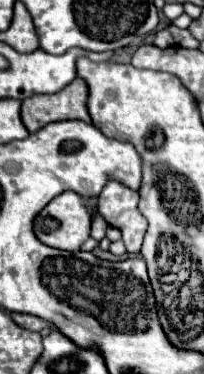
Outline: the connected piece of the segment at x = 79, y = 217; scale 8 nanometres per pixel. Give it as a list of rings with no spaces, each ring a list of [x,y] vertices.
[[[64,191],[62,195],[54,197],[44,211],[38,213],[38,217],[34,219],[34,233],[36,237],[54,247],[54,249],[64,249],[64,251],[80,251],[82,243],[90,237],[90,211],[84,205],[84,197],[74,193],[74,191]]]

